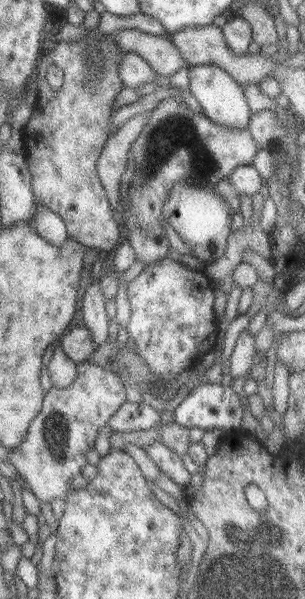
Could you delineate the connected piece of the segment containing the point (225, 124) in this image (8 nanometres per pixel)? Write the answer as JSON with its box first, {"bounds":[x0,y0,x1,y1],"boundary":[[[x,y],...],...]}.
{"bounds":[189,65,252,132],"boundary":[[[196,65],[189,68],[189,83],[189,92],[199,104],[202,114],[211,122],[222,128],[238,129],[238,132],[248,129],[252,113],[244,95],[244,87],[230,73],[212,65]]]}

